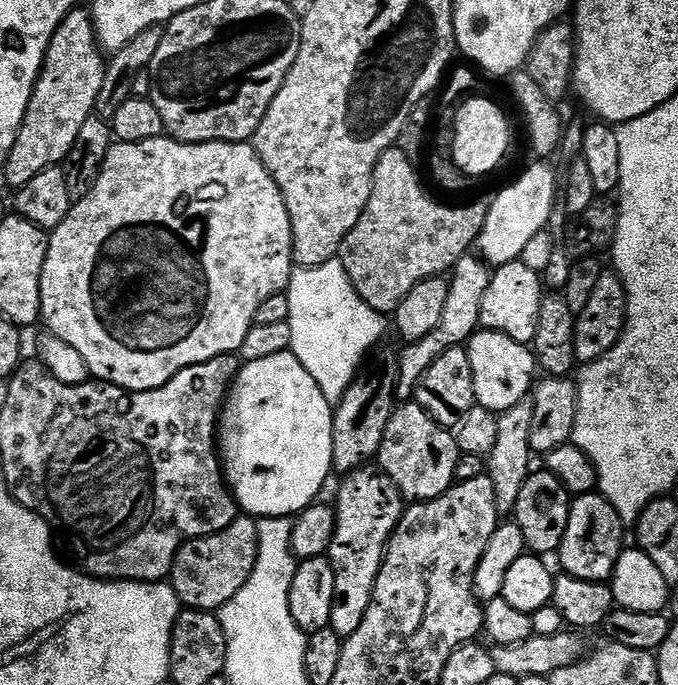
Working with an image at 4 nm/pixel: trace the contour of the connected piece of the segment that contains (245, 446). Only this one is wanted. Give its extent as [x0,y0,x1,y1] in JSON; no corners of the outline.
[218,350,333,518]

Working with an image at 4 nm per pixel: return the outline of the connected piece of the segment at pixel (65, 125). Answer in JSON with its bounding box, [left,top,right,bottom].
[2,6,106,190]

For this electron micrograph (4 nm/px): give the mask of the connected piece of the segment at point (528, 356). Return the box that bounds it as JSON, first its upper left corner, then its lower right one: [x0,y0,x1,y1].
[466,330,538,414]

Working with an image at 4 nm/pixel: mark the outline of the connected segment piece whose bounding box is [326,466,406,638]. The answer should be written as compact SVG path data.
M365 466L343 477L336 492L336 529L331 546L326 553L334 570L334 606L330 610L330 627L346 638L362 626L366 606L374 590L374 582L384 561L388 540L398 522L404 517L406 501L386 473Z

